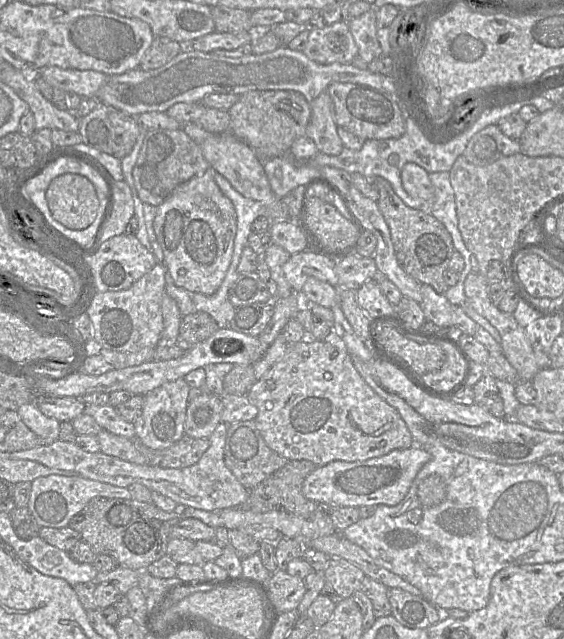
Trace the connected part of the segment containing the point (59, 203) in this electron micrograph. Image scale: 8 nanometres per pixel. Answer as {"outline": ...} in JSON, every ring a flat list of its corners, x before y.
{"outline":[[66,173,49,185,46,200,52,217,70,230,84,230,96,219,99,199,92,182,79,174]]}

